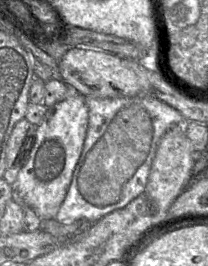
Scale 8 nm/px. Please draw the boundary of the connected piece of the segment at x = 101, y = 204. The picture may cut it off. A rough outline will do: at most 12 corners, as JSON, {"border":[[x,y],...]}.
{"border":[[153,96],[85,98],[88,128],[54,218],[95,223],[145,193],[186,122]]}

